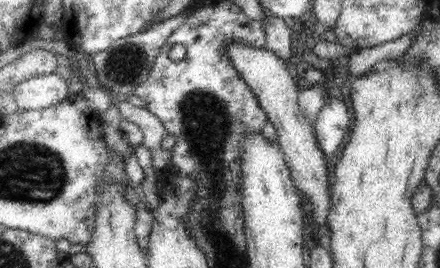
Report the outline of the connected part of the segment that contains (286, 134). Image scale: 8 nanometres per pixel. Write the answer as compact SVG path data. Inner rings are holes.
M240 40L225 44L221 48L229 55L233 67L241 73L245 83L251 87L255 97L259 100L259 105L263 107L266 118L276 127L278 138L276 143L282 149L283 159L287 163L295 187L301 192L305 202L309 198L313 206L313 218L317 226L324 227L327 231L327 214L331 208L331 184L329 184L327 163L324 153L318 146L313 124L309 123L300 112L298 105L297 86L289 72L287 62L280 56L268 50L259 50L248 44L243 44Z

